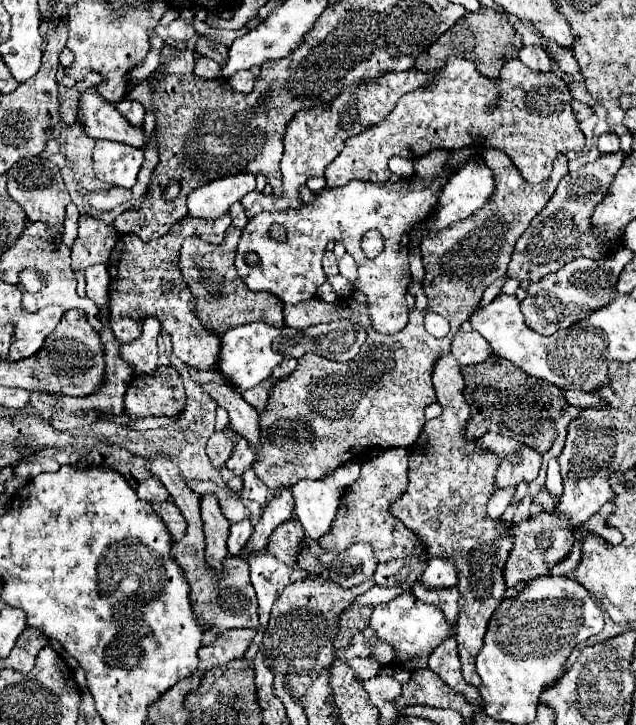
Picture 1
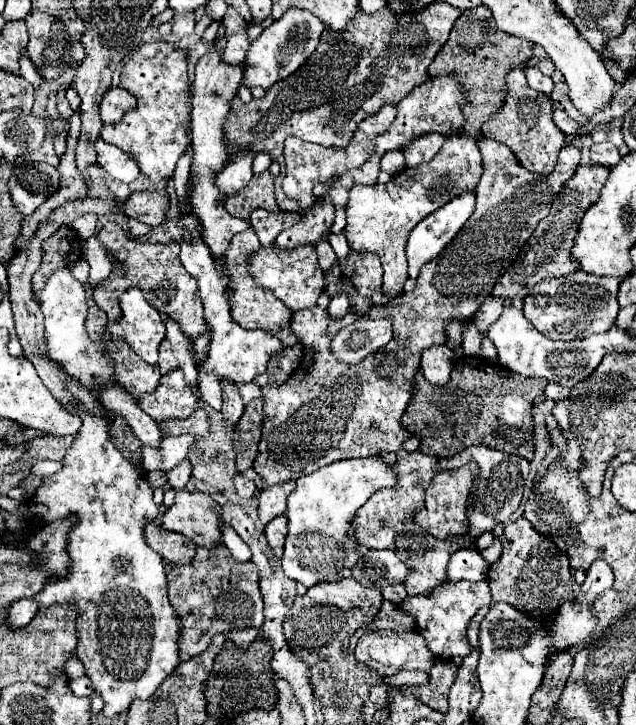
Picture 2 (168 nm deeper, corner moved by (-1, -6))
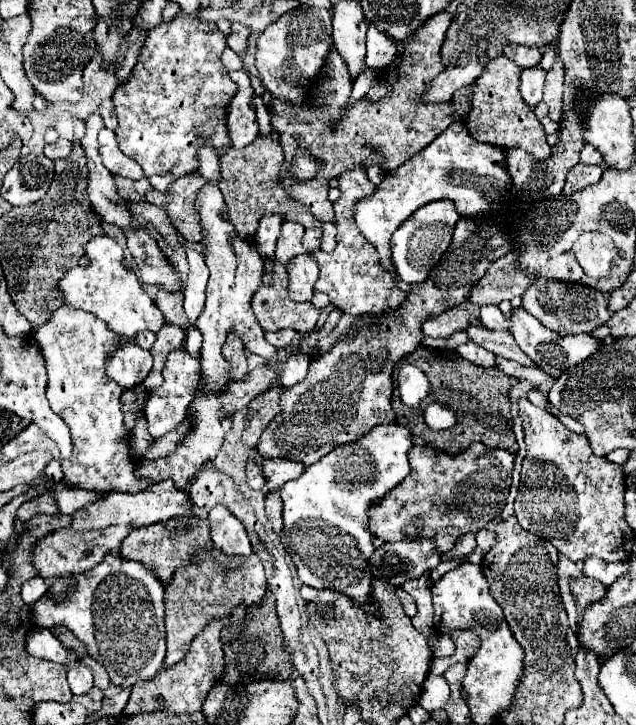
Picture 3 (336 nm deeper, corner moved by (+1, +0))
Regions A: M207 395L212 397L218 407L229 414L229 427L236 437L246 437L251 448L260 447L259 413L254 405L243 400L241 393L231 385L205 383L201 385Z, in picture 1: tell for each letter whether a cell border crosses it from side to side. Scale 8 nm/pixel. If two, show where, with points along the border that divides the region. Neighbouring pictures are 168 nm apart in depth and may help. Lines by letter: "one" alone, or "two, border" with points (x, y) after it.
A: one

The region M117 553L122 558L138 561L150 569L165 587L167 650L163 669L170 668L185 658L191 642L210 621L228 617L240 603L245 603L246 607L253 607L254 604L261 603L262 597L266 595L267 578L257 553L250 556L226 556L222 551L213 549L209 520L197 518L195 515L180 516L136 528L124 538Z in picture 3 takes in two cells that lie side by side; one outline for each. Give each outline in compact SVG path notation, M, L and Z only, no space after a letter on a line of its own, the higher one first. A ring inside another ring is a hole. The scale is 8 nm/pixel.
M185 515L132 530L122 541L117 553L127 560L140 562L157 576L163 587L168 587L173 582L176 570L196 564L198 551L209 549L213 549L209 520Z
M198 551L198 562L176 570L173 582L165 587L165 631L167 650L163 669L181 662L194 638L210 621L228 617L240 603L253 607L261 603L267 591L267 578L257 553L250 556L226 556L222 551Z

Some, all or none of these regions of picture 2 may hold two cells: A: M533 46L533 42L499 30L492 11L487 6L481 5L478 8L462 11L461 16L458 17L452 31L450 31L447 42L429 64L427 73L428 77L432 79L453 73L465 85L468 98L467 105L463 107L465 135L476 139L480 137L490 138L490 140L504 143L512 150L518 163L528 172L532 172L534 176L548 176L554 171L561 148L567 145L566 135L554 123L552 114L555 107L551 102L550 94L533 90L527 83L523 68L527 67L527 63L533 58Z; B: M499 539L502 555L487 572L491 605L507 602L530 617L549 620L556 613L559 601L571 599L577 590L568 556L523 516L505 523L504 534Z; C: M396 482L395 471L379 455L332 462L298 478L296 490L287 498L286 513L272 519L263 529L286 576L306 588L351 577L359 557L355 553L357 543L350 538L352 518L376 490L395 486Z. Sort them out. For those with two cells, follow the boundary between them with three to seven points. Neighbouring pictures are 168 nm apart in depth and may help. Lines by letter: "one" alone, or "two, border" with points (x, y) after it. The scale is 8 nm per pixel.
A: two, border (522, 69), (511, 68), (505, 74), (506, 95), (499, 110), (481, 124), (481, 136)
B: one
C: two, border (285, 514), (287, 533), (284, 539), (282, 558)

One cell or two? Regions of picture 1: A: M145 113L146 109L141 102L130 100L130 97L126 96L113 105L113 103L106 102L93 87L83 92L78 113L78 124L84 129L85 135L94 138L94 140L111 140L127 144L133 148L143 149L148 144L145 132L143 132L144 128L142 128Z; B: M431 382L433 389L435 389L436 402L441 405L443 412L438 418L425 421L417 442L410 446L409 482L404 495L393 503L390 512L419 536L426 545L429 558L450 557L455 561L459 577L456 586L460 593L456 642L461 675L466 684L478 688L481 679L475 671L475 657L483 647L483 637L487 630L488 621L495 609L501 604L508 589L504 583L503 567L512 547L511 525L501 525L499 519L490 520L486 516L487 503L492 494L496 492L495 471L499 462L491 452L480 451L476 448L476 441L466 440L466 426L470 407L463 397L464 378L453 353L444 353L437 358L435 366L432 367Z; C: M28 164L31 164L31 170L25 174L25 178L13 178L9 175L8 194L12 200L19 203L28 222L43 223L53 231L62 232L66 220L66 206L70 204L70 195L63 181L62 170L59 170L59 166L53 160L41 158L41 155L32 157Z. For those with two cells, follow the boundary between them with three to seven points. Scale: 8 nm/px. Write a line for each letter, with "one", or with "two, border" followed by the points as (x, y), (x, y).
A: two, border (114, 104), (114, 107), (131, 124), (141, 127)
B: one
C: one

